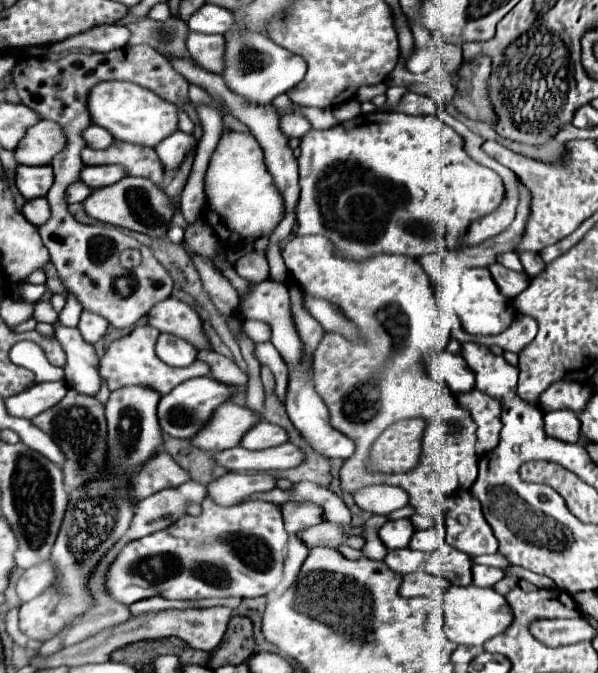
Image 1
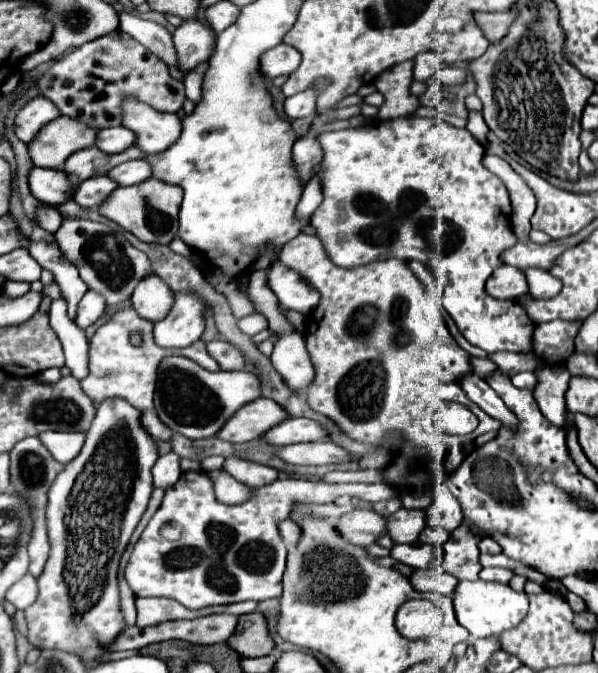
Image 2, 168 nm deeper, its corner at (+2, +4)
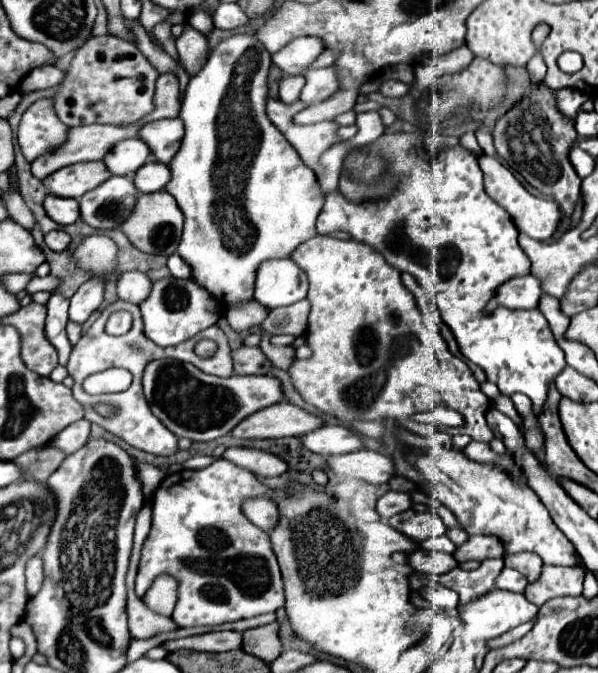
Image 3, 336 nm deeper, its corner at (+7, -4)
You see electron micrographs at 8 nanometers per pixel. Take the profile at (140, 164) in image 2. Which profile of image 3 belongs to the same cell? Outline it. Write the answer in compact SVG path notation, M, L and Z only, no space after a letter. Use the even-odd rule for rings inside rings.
M149 161L147 165L141 165L135 171L135 187L139 189L139 193L155 193L167 185L169 177L171 177L171 171L167 165Z

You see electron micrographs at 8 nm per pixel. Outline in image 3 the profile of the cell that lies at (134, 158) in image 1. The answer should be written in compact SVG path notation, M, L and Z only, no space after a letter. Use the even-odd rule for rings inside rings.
M89 161L89 163L67 165L45 177L43 183L57 197L79 199L83 193L95 189L107 179L109 179L109 169L105 169L103 161Z

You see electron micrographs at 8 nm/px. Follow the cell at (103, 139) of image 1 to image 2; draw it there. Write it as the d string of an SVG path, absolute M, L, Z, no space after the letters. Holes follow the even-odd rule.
M108 127L108 129L100 129L100 137L96 139L96 145L104 153L114 155L136 145L136 135L126 127Z

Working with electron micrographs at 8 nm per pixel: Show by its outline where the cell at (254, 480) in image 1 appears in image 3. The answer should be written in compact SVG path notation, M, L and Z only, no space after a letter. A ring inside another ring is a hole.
M227 449L223 459L251 471L257 477L277 477L287 471L287 463L279 457L257 449Z

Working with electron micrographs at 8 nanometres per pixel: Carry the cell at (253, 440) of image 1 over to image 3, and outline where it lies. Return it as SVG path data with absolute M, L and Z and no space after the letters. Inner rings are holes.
M323 425L311 433L301 435L301 443L307 451L319 455L341 455L361 449L361 439L339 425Z

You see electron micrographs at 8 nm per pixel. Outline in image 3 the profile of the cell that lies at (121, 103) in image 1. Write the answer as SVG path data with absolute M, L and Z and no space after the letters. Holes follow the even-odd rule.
M159 119L153 123L145 123L139 131L139 139L151 145L151 153L155 153L155 161L169 163L171 157L181 147L183 121L181 119Z

